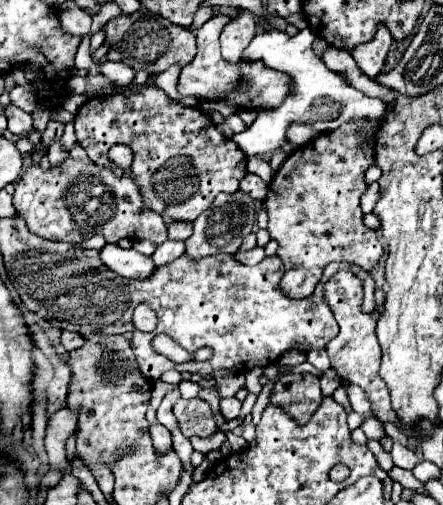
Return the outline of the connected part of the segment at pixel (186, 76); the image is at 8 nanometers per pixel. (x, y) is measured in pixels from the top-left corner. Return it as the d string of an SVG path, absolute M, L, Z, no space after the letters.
M215 16L207 20L197 30L197 54L191 64L185 64L177 82L177 90L181 96L195 96L199 100L211 100L219 102L225 100L229 104L235 104L239 110L273 110L279 108L285 98L293 92L291 78L285 72L265 68L263 62L227 62L223 60L219 52L219 34L229 18L227 16Z

